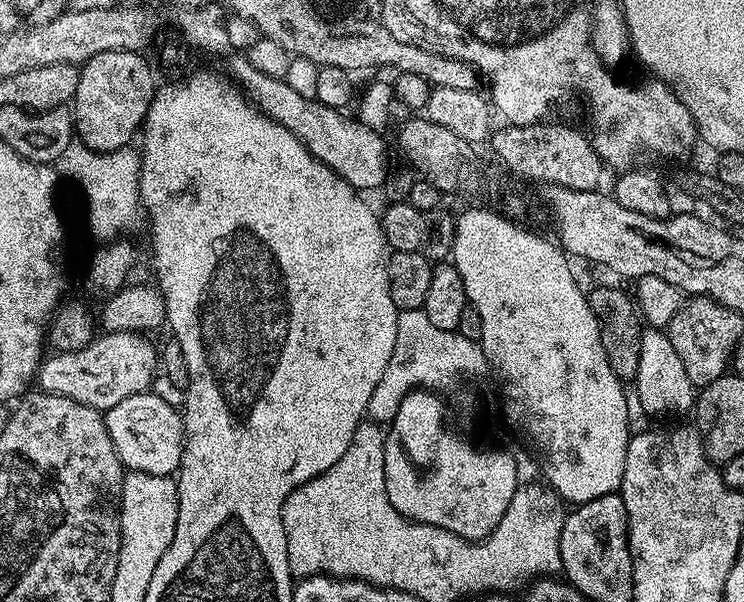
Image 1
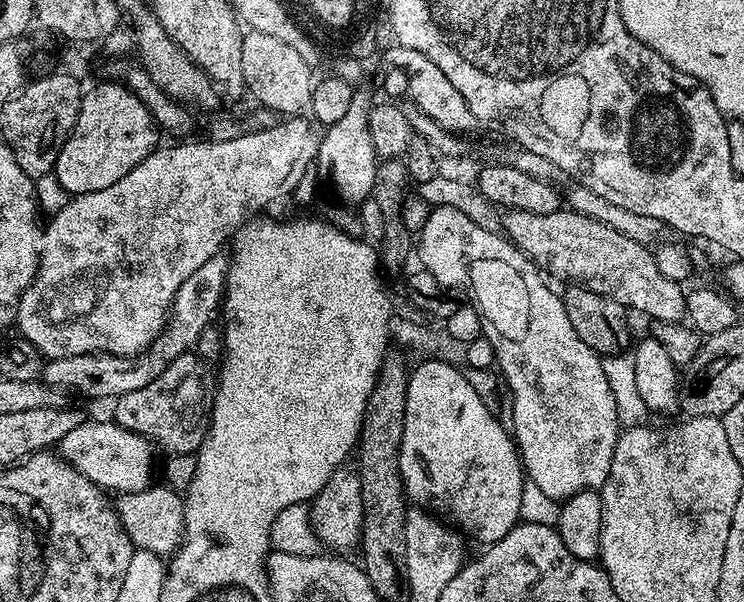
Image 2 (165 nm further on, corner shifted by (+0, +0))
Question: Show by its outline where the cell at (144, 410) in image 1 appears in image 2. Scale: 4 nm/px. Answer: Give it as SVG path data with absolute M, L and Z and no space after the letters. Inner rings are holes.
M88 418L82 426L74 426L74 430L70 430L70 434L66 434L66 438L59 441L59 455L109 493L140 492L153 483L153 441L138 432L123 428L111 419L108 420Z

